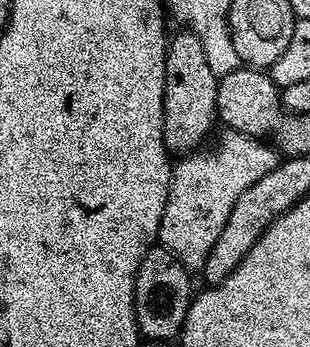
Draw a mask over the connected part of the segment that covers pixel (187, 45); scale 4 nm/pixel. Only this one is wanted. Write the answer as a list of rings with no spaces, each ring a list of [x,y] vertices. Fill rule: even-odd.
[[[180,30],[168,41],[166,54],[166,90],[164,91],[164,117],[162,138],[172,154],[191,154],[217,123],[216,99],[218,98],[218,77],[206,62],[205,51],[195,33]]]

